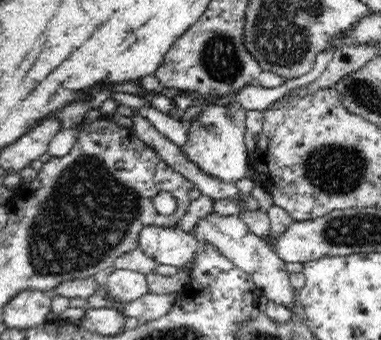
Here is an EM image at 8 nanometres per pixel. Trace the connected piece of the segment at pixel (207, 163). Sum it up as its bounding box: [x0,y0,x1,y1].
[183,104,248,185]

